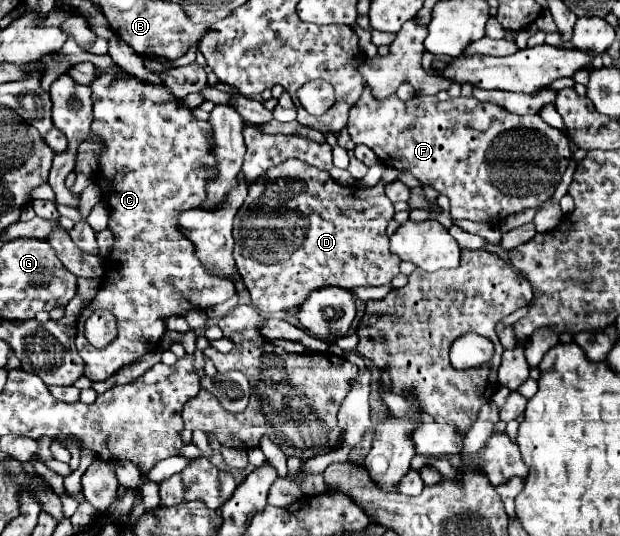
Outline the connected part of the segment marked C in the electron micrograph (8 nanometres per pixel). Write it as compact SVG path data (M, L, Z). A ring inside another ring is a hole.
M117 65L107 71L95 69L95 79L91 81L89 89L93 99L91 131L103 139L95 183L101 189L101 199L109 207L109 229L115 235L119 253L115 253L115 249L109 253L107 261L113 265L105 267L107 279L103 279L95 299L81 311L81 317L77 319L77 351L85 363L85 377L91 381L105 381L121 367L135 363L157 347L165 333L167 317L185 317L193 309L215 307L235 295L235 285L229 277L207 271L195 255L195 245L181 233L179 223L171 221L187 209L199 209L205 201L205 165L213 167L213 155L209 155L209 121L195 121L187 109L179 107L179 99L165 85L153 85L137 79ZM97 309L109 309L117 317L119 329L115 341L103 349L89 345L83 335L85 321Z

